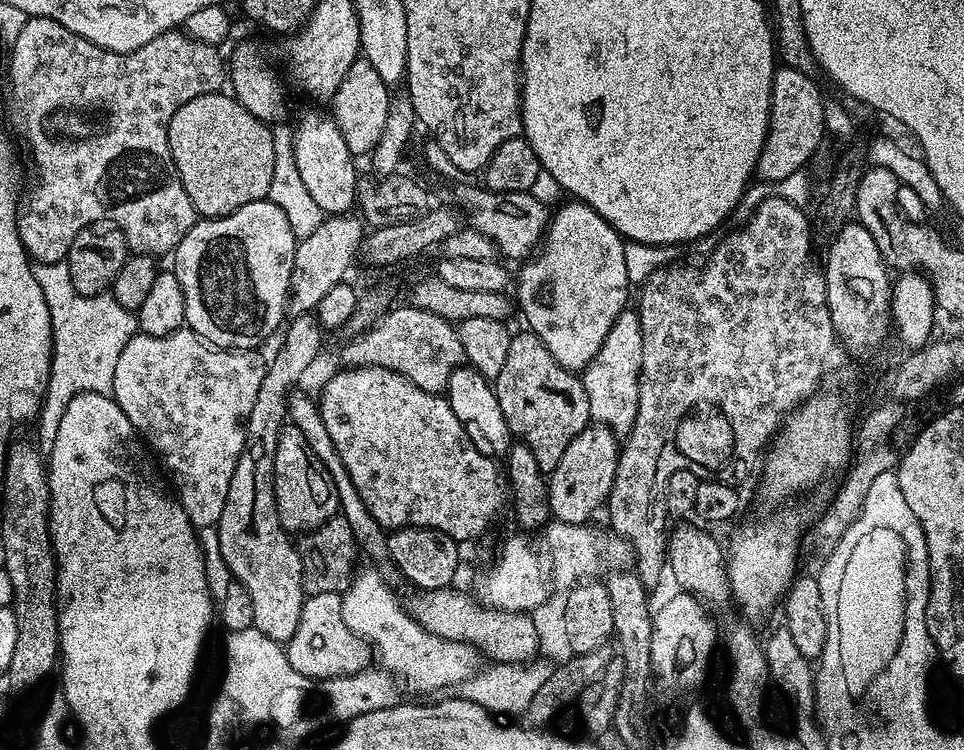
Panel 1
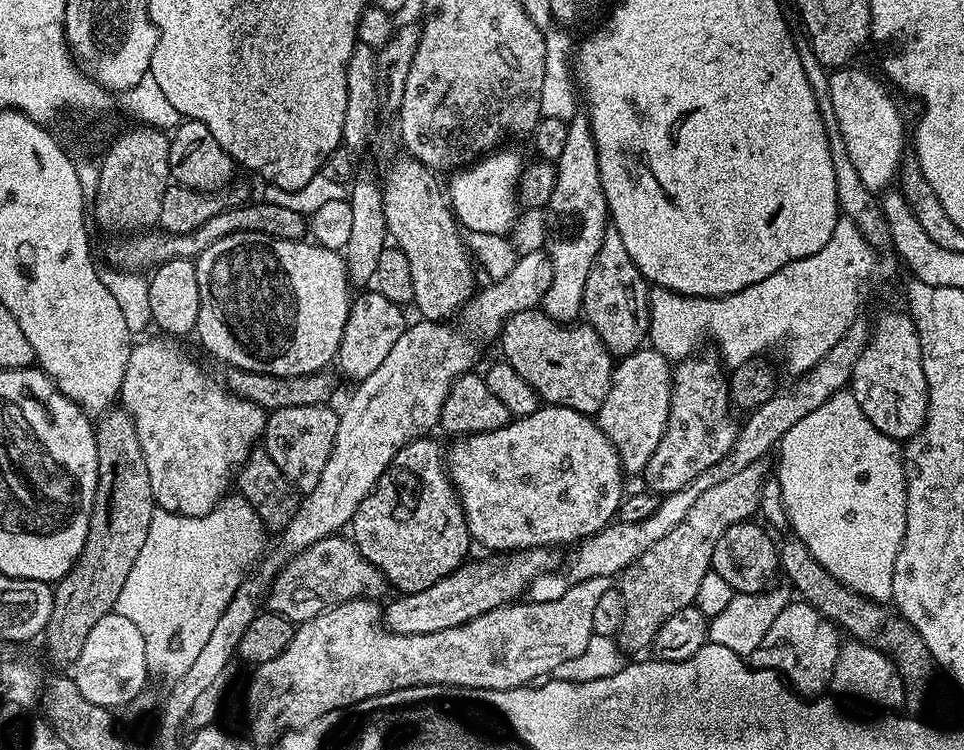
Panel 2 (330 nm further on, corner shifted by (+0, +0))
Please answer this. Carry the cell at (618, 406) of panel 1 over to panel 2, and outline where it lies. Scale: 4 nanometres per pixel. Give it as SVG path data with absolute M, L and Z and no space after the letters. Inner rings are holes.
M614 230L605 232L598 258L594 258L592 269L586 278L582 312L587 323L591 324L594 330L598 330L602 342L613 357L629 356L647 341L650 326L649 291L650 285L638 270L638 266L634 266L634 258L626 254L622 234Z

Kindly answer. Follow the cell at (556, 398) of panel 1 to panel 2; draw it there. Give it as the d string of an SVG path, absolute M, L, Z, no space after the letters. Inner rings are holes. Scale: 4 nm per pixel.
M531 308L514 314L504 323L504 329L498 337L499 344L504 351L501 352L503 359L507 360L510 366L514 366L514 370L518 370L518 374L522 374L526 382L530 382L530 386L539 394L545 405L595 414L600 411L602 402L606 402L606 394L612 385L614 357L602 342L598 330L594 330L591 324L561 322L550 318L540 308Z

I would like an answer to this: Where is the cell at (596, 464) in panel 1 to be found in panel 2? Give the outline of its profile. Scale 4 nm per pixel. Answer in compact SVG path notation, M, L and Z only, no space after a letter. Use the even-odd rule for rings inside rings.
M651 346L631 352L612 369L612 385L606 394L606 402L602 402L594 419L616 447L625 473L643 473L646 462L650 462L654 450L658 450L658 442L662 442L670 414L673 371L668 357L655 352Z

